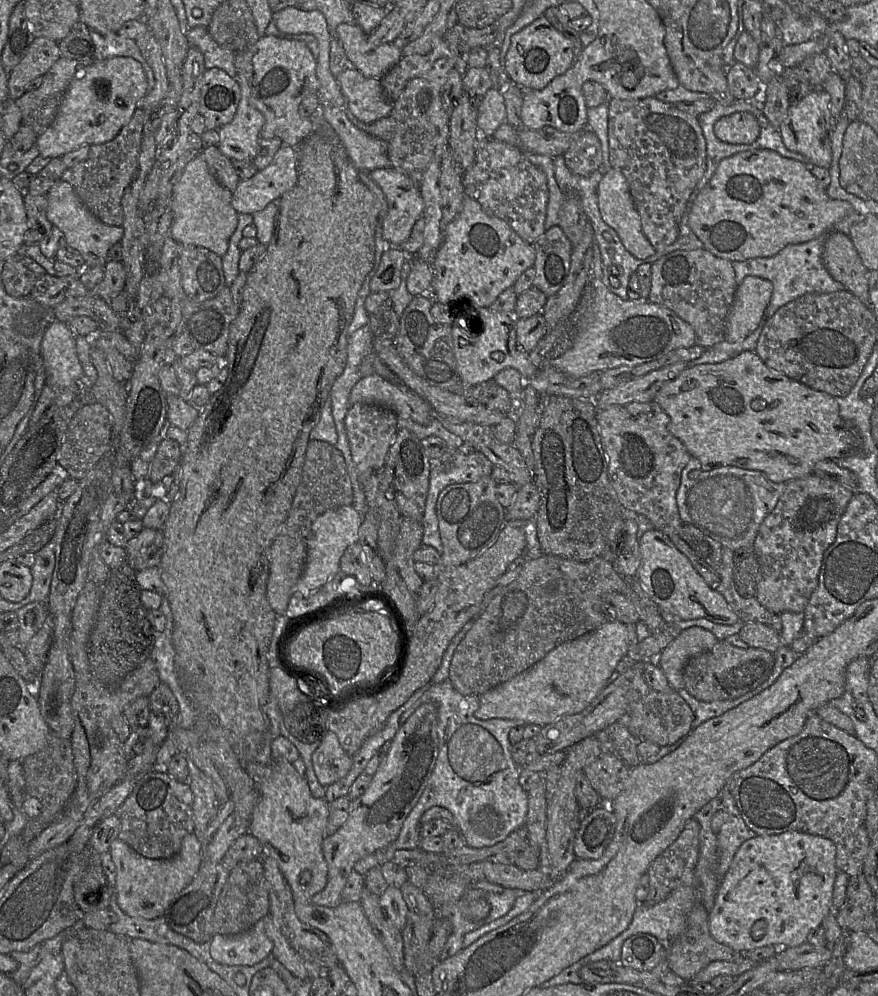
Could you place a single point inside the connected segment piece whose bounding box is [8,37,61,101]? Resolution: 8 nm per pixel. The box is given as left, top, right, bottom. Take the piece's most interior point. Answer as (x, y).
(41, 55)

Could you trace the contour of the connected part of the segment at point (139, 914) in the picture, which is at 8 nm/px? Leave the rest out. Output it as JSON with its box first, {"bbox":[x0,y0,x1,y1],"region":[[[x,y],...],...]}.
{"bbox":[110,834,203,920],"region":[[[195,834],[186,835],[180,851],[169,859],[148,859],[115,839],[110,853],[116,867],[117,904],[130,917],[153,920],[163,917],[174,897],[195,878],[203,861],[203,846]]]}

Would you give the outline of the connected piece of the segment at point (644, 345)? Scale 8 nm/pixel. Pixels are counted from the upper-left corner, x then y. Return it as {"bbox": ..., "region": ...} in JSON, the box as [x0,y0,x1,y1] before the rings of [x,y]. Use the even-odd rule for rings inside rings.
{"bbox":[552,278,696,378],"region":[[[590,278],[590,283],[595,289],[593,321],[586,328],[578,329],[573,336],[570,348],[552,360],[552,367],[563,374],[572,378],[580,378],[592,372],[620,366],[634,367],[658,360],[673,350],[696,345],[696,334],[692,326],[667,307],[652,303],[649,300],[623,300],[612,293],[601,280]]]}

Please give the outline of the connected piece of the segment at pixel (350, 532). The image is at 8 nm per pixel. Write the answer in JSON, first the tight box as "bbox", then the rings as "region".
{"bbox":[292,506,362,597],"region":[[[351,506],[327,510],[315,519],[307,540],[305,566],[292,596],[309,597],[340,571],[340,559],[350,545],[358,542],[359,528],[362,523],[359,513]]]}

